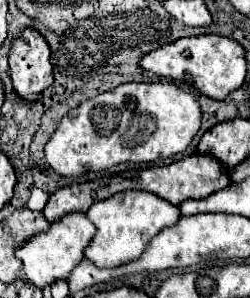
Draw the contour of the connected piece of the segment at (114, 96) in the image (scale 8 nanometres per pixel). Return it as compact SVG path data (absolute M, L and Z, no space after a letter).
M125 83L65 115L45 145L45 157L51 169L63 177L77 177L87 171L105 171L119 163L151 163L183 153L201 127L201 109L193 95L181 91L175 83Z

